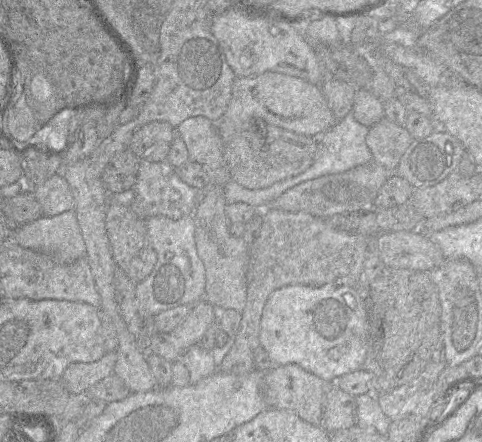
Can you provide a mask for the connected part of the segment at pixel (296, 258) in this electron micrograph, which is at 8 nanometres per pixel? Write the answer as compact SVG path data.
M262 209L263 223L258 238L249 247L246 273L247 301L241 324L230 351L217 371L246 375L254 368L254 351L260 346L260 322L270 294L287 285L320 287L328 283L357 287L370 236L335 231L318 217L304 212Z

